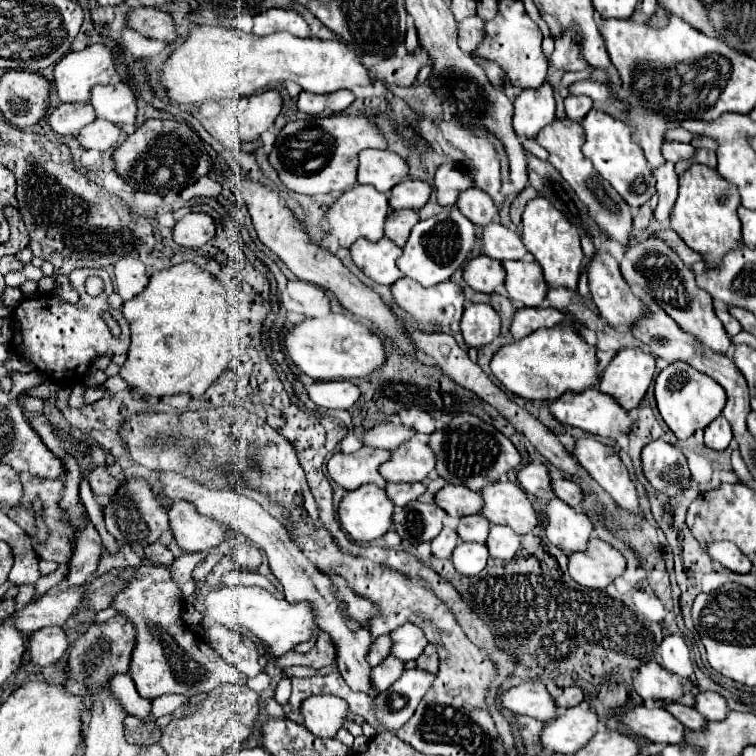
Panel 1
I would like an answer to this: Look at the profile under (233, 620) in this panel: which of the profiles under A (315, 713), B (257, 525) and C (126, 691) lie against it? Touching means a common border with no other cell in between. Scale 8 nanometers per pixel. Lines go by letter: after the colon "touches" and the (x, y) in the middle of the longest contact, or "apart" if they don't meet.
A: apart
B: touches (310, 608)
C: apart

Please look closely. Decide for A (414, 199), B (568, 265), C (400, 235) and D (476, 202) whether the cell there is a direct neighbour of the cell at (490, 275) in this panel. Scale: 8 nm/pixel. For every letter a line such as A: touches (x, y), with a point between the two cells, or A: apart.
A: apart
B: apart
C: apart
D: apart

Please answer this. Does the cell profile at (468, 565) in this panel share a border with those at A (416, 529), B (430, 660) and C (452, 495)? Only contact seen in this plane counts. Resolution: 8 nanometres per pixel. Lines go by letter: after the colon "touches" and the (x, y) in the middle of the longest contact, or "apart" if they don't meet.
A: apart
B: apart
C: apart

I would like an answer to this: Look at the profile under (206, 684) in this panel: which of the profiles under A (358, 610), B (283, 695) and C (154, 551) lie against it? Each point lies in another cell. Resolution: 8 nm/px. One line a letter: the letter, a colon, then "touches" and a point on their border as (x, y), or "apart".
A: apart
B: apart
C: touches (157, 565)

